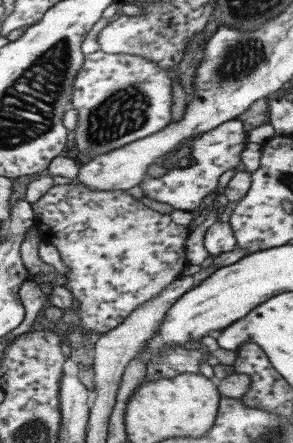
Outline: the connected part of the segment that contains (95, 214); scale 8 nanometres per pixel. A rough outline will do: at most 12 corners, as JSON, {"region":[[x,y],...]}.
{"region":[[78,178],[32,205],[85,334],[189,267],[189,226]]}

